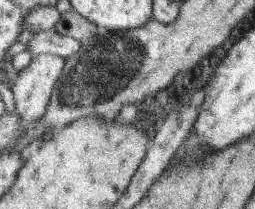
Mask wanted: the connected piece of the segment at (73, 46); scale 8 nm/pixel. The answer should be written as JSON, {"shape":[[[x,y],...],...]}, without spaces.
{"shape":[[[54,29],[34,34],[27,44],[26,51],[31,59],[42,54],[54,54],[63,58],[77,54],[81,49],[81,41],[57,33]]]}

